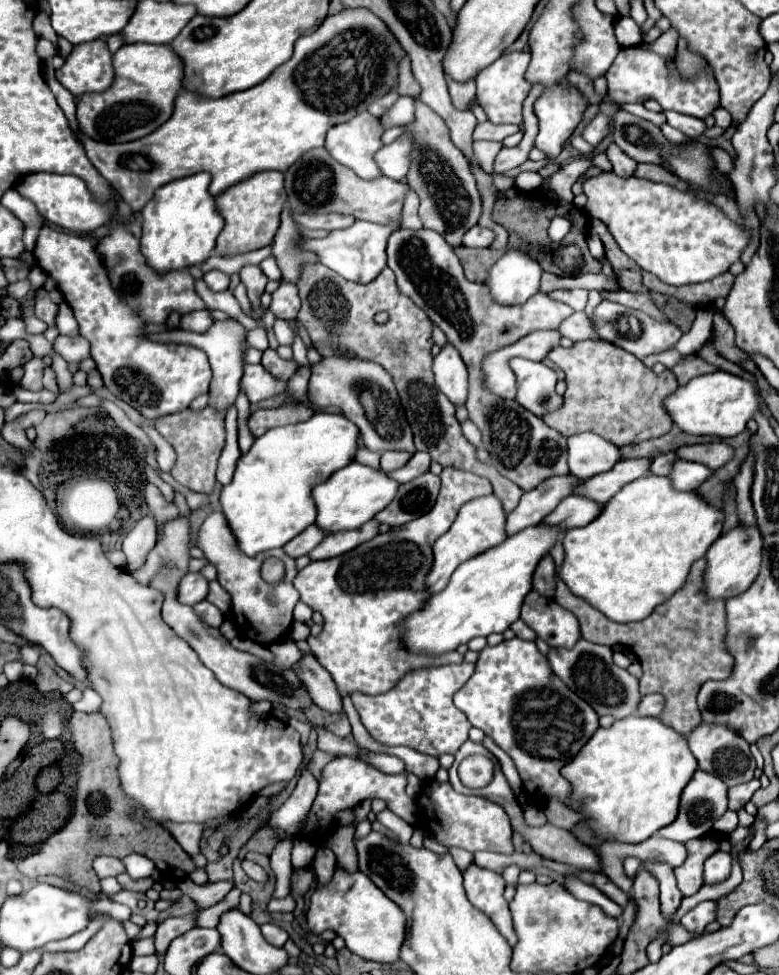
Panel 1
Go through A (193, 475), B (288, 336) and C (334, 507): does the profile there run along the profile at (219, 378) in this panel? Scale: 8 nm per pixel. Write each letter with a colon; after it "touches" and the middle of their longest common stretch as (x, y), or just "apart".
A: touches (215, 409)
B: apart
C: apart

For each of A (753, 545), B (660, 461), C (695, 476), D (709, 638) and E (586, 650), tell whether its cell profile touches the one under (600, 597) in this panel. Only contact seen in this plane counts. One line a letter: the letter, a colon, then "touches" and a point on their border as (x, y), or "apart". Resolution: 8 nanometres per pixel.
A: touches (711, 544)
B: touches (660, 475)
C: touches (679, 489)
D: touches (630, 621)
E: apart

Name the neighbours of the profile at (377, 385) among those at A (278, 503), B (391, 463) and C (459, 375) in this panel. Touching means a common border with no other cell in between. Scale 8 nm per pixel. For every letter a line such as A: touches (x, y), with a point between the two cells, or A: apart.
A: touches (355, 425)
B: touches (397, 450)
C: apart

